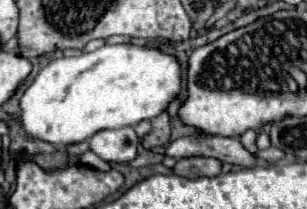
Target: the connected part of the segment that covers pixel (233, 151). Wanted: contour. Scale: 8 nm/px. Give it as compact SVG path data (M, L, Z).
M195 132L169 142L169 146L165 148L165 154L171 154L175 158L193 158L193 156L217 158L219 162L229 162L235 166L255 164L255 156L249 154L237 138L207 136L203 132Z

